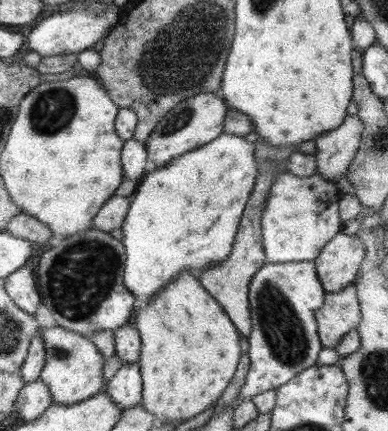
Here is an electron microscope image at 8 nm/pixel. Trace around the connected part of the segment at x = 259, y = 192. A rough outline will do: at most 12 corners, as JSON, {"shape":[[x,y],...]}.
{"shape":[[281,164],[258,165],[230,256],[198,274],[249,337],[250,280],[267,263],[261,215]]}

